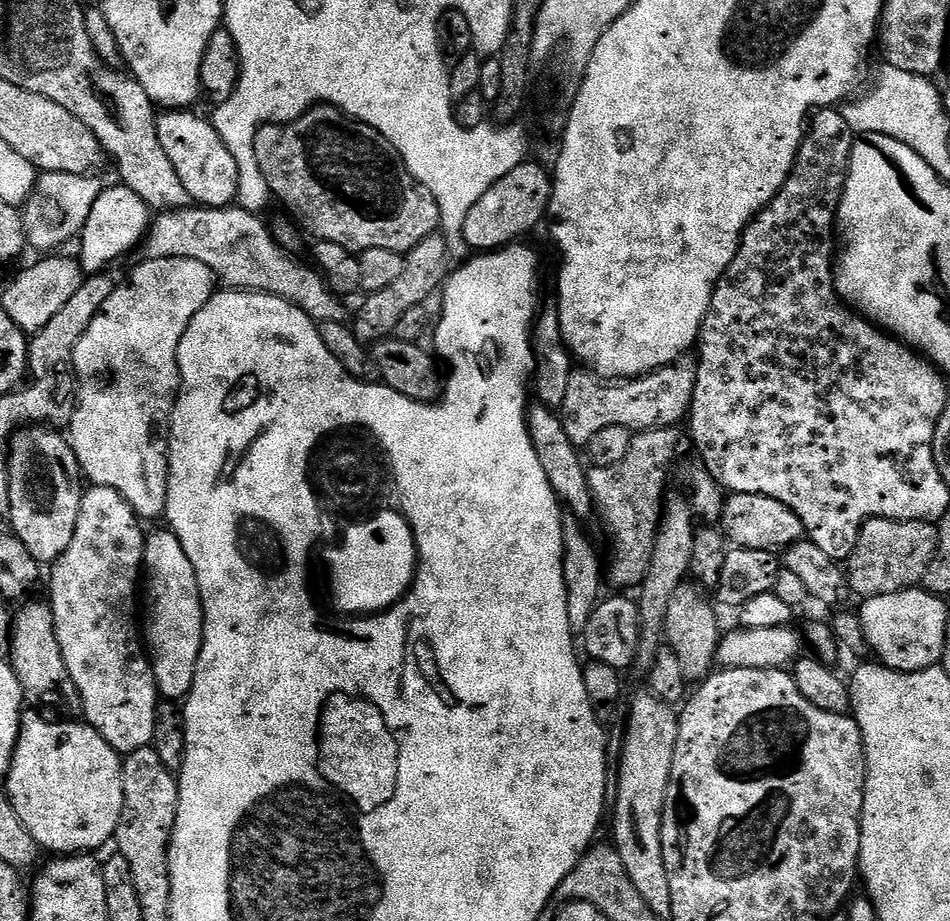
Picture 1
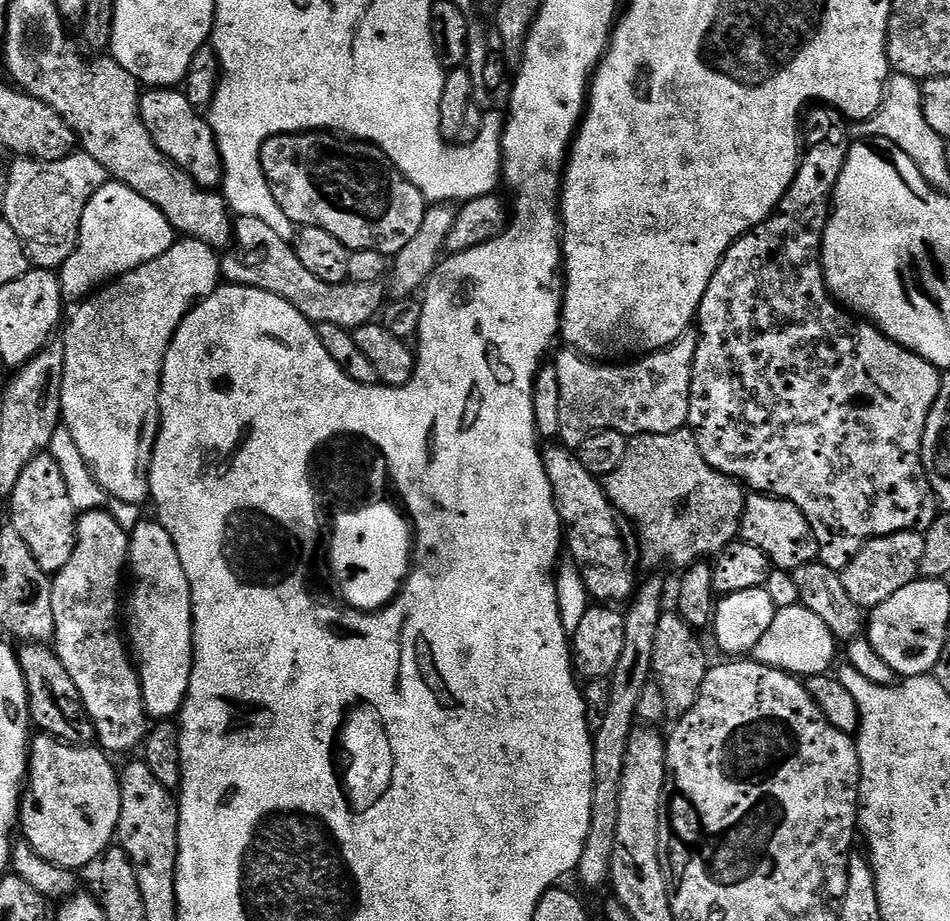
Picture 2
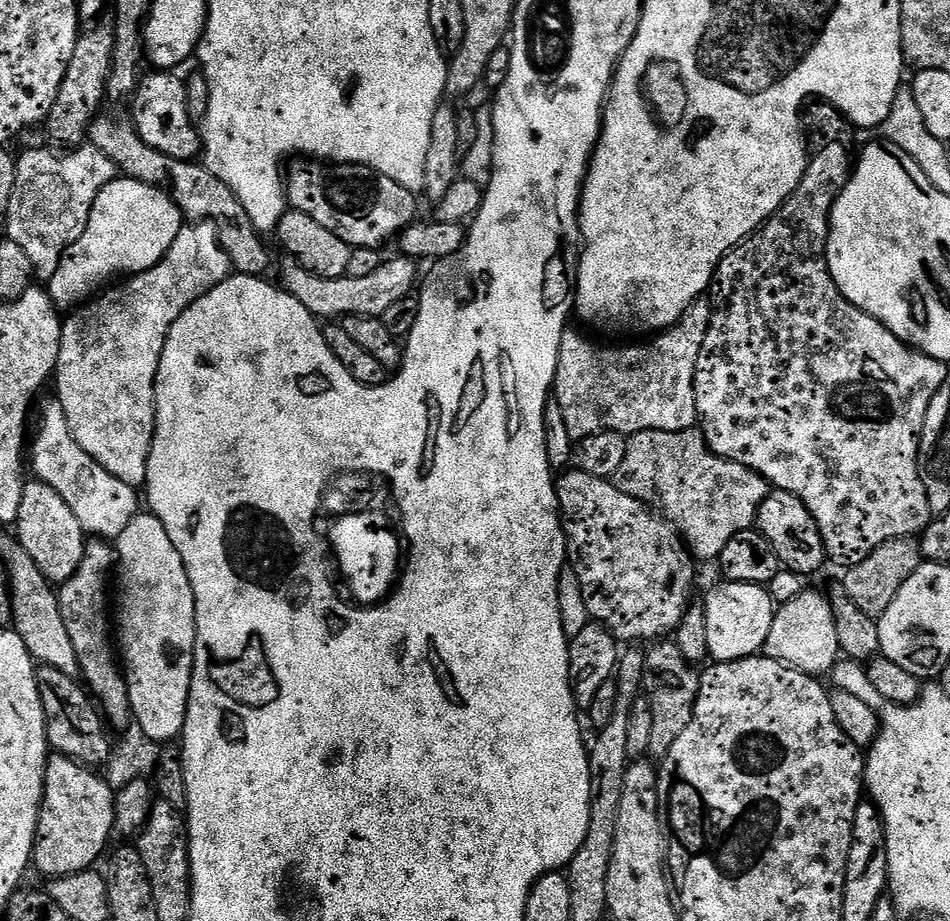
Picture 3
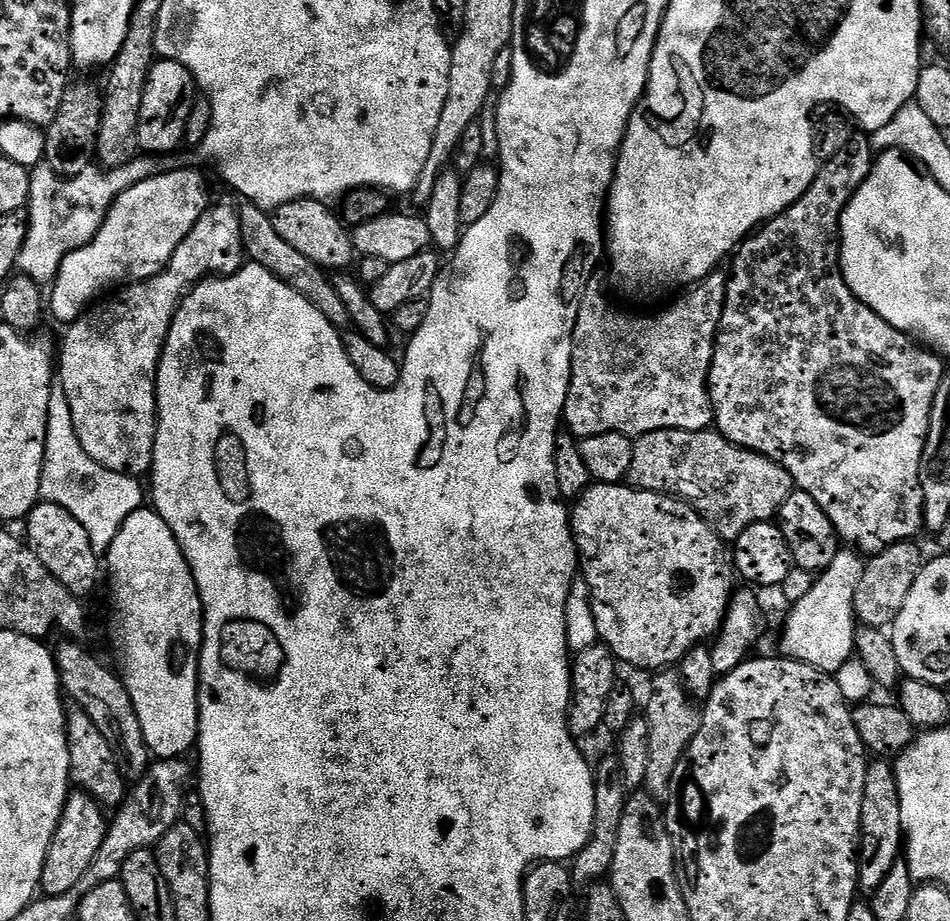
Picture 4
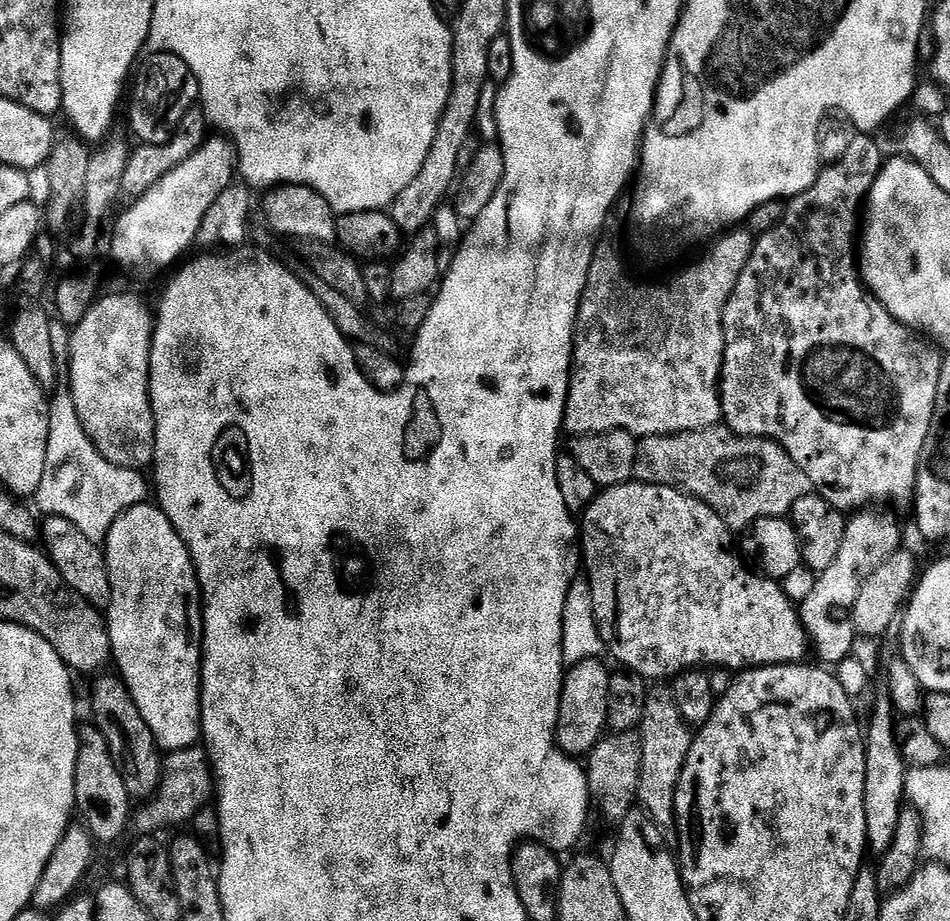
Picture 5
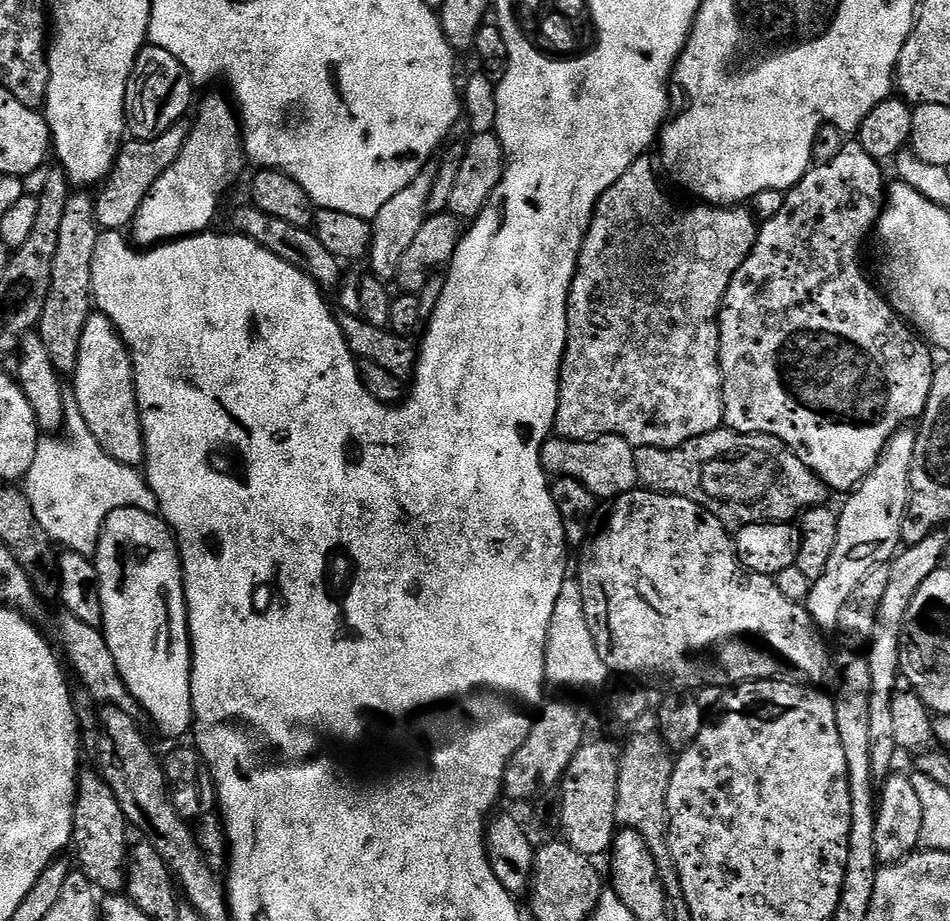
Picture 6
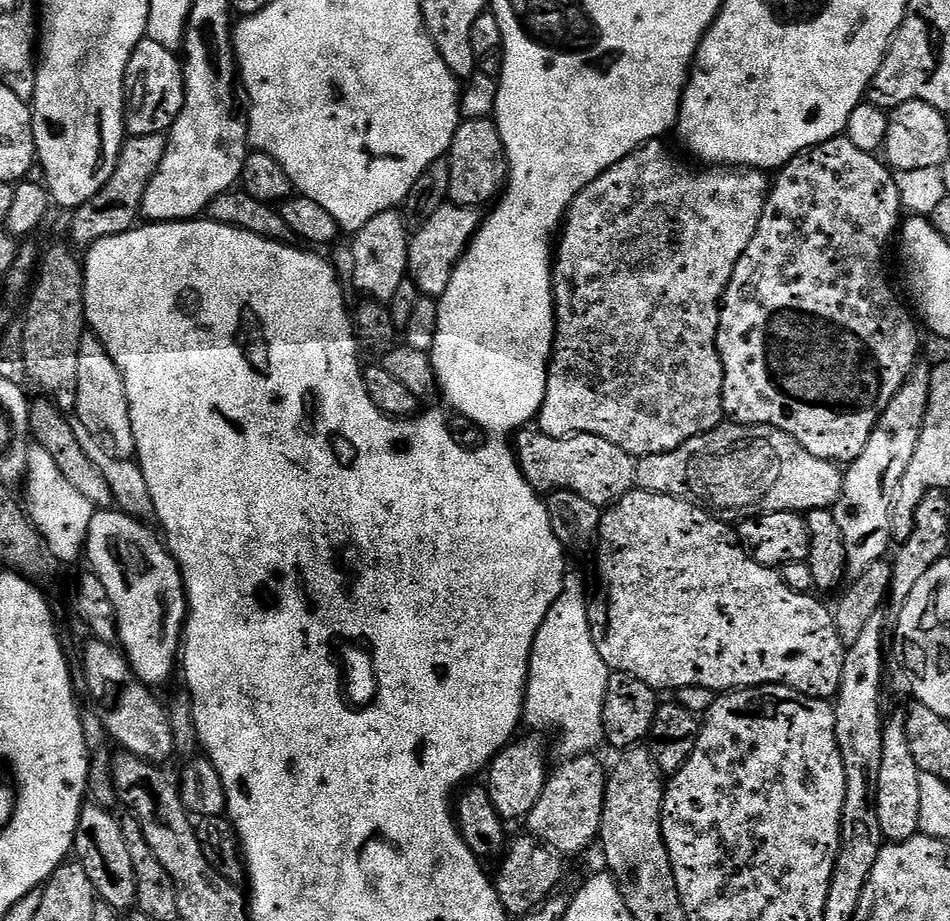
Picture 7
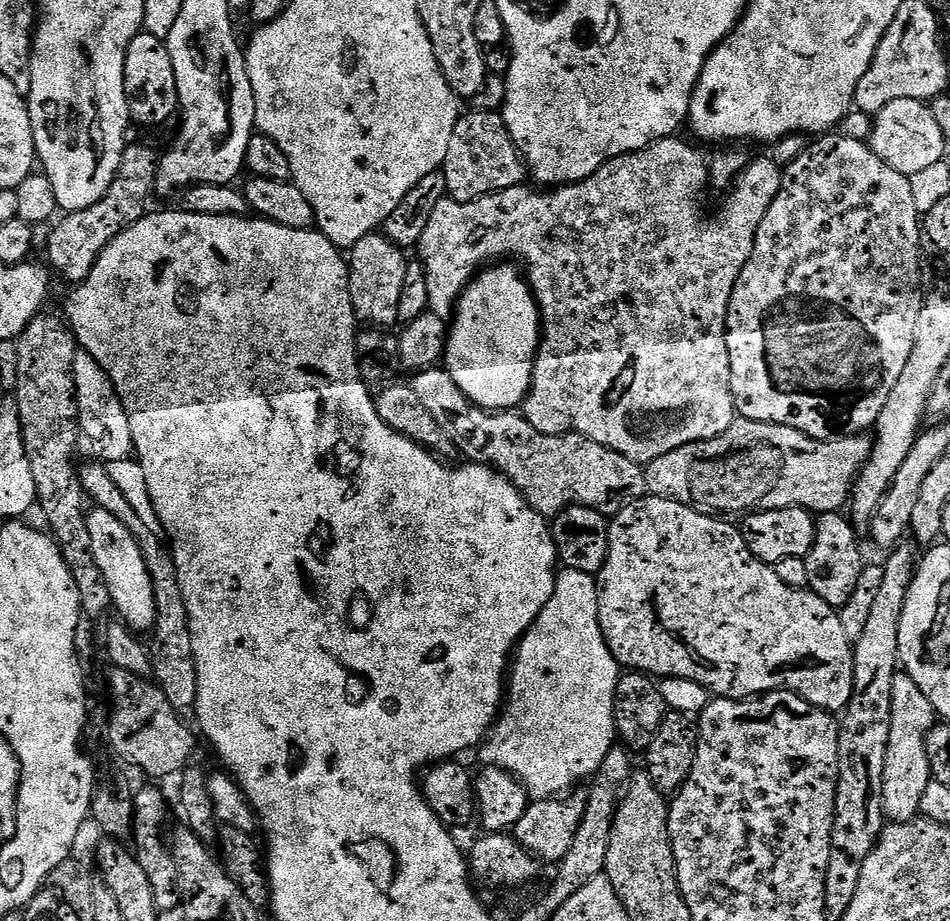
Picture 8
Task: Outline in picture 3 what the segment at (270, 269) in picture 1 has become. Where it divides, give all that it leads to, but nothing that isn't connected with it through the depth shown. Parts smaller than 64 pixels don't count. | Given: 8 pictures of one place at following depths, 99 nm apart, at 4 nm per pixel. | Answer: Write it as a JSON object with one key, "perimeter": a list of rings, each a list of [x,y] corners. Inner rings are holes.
{"perimeter":[[[397,256],[390,260],[385,259],[381,261],[377,270],[369,277],[363,278],[350,278],[347,275],[340,279],[322,279],[310,273],[299,265],[296,260],[292,258],[286,259],[287,261],[282,266],[282,281],[281,287],[294,296],[298,302],[310,310],[312,316],[320,320],[340,320],[345,316],[361,316],[361,318],[382,318],[393,304],[405,299],[411,295],[411,288],[416,280],[417,263],[411,257]]]}

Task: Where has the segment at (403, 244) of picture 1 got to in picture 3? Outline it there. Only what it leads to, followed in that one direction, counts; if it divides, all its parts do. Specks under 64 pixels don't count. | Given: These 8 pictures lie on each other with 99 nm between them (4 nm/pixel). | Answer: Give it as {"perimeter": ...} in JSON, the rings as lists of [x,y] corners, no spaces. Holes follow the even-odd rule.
{"perimeter":[[[296,158],[286,168],[286,204],[336,232],[354,248],[379,249],[417,219],[417,197],[406,186],[365,164],[337,164],[315,158]],[[293,163],[293,164],[292,164]],[[292,164],[292,165],[290,165]],[[289,167],[289,168],[288,168]]]}

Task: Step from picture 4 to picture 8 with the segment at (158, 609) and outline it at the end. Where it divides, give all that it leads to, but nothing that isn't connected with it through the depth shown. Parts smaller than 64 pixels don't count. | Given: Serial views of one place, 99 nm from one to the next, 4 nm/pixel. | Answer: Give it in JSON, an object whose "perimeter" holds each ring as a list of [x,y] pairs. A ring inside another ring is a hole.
{"perimeter":[[[96,508],[91,513],[90,525],[93,554],[98,562],[98,570],[102,570],[104,581],[112,595],[115,611],[120,611],[119,619],[133,632],[144,634],[146,631],[147,633],[156,625],[155,586],[152,584],[146,558],[135,540],[135,535],[118,518],[100,508]]]}

